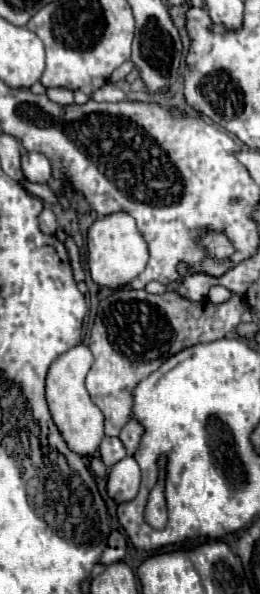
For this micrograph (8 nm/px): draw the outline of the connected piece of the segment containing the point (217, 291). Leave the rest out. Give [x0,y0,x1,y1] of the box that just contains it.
[208,286,232,304]

